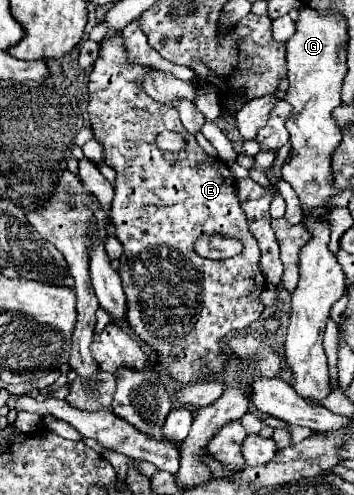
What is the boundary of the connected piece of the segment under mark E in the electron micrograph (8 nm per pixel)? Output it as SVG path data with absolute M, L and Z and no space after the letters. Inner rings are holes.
M118 32L116 36L104 40L100 44L100 56L98 60L94 62L94 68L90 72L90 82L88 82L88 90L90 90L90 104L88 104L88 112L90 112L90 122L92 122L92 130L94 130L94 136L96 140L102 142L104 146L104 158L106 158L106 164L112 166L116 170L116 182L114 182L114 200L112 200L112 210L110 210L110 216L112 216L112 222L116 224L116 238L122 242L124 246L124 254L120 256L120 278L122 278L122 286L124 286L124 292L126 292L126 302L128 302L128 322L130 326L134 328L134 332L152 348L156 350L158 354L158 362L168 370L168 374L180 382L180 384L188 384L192 380L198 380L198 378L204 378L204 376L212 376L212 374L218 374L224 370L224 364L228 360L228 354L222 352L224 348L224 338L226 334L234 334L234 332L240 332L244 330L246 326L250 326L254 320L258 320L258 316L262 314L264 310L264 304L260 300L260 292L264 290L266 286L266 280L262 276L262 270L260 270L260 252L258 252L258 244L252 236L252 232L248 230L248 220L240 208L240 200L234 192L234 176L232 172L228 170L228 166L222 162L222 160L216 160L216 158L210 158L196 142L196 138L188 132L184 132L184 126L180 124L180 116L176 112L176 108L172 106L164 106L156 100L152 100L144 88L142 88L142 82L144 82L144 72L148 72L148 68L152 66L142 66L142 64L136 64L136 62L130 62L128 60L128 52L124 48L124 38L122 38L122 32ZM162 130L174 130L178 134L182 134L182 138L186 140L186 148L182 148L180 152L164 152L156 146L156 136L162 132ZM210 232L218 232L218 234L228 234L228 236L234 236L234 238L240 238L244 242L244 252L240 256L234 256L230 260L206 260L206 258L200 258L196 252L194 252L194 240L202 234L210 234Z

